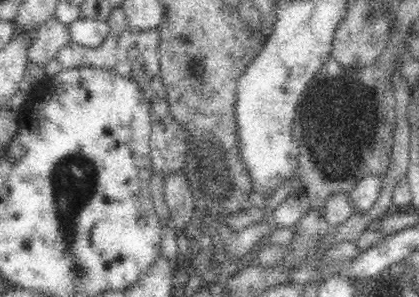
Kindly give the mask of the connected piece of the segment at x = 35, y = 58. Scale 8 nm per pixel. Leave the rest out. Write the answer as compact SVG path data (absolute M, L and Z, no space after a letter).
M53 18L39 28L39 32L29 48L27 60L33 64L39 64L39 66L47 66L47 62L51 62L59 54L59 50L69 44L71 44L69 26L61 24L57 18Z

